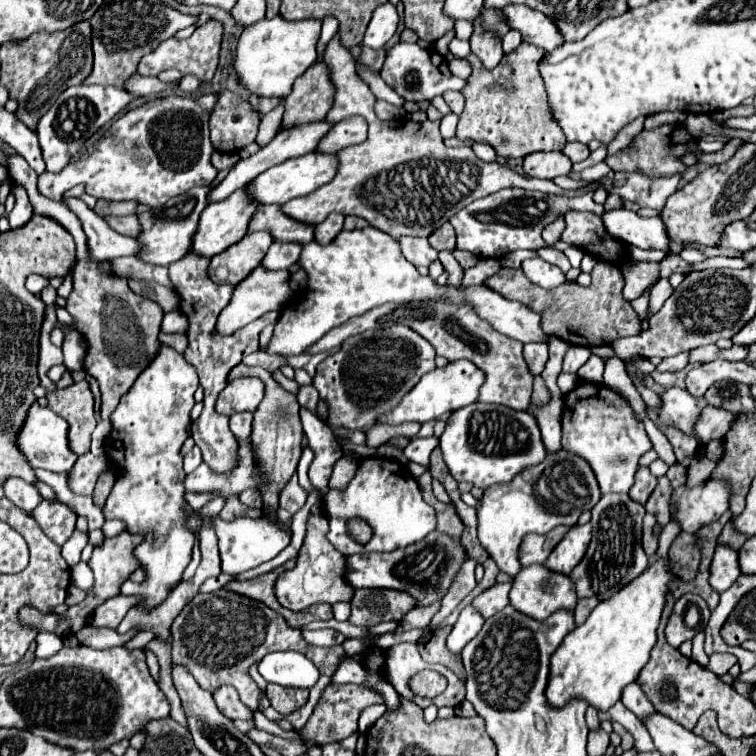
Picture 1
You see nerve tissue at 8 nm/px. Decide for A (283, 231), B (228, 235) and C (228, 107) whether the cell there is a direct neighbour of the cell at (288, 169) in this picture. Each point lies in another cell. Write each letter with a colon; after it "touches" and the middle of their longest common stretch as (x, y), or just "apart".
A: touches (270, 204)
B: touches (249, 196)
C: apart

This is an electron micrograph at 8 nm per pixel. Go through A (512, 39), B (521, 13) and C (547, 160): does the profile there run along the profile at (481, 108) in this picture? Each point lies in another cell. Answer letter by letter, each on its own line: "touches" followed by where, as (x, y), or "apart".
A: touches (514, 49)
B: touches (536, 46)
C: touches (542, 151)

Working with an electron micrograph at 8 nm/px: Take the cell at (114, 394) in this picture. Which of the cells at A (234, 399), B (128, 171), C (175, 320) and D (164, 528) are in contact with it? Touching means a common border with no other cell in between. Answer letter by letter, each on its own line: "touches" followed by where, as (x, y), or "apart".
A: apart
B: touches (43, 194)
C: touches (160, 322)
D: touches (134, 381)

